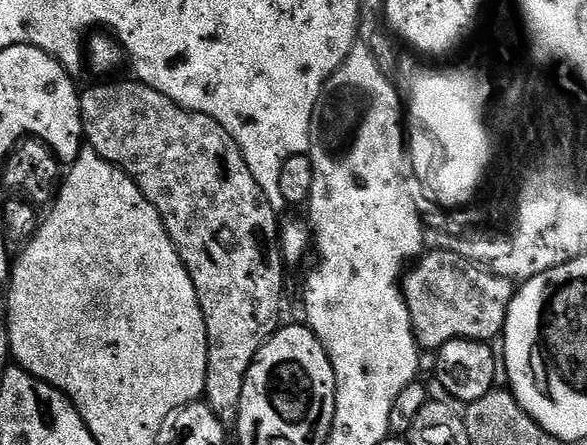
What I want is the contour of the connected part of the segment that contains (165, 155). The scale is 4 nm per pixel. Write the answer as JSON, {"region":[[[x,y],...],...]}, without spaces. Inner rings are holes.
{"region":[[[131,81],[132,83],[108,83],[105,87],[92,87],[88,92],[83,92],[80,109],[83,115],[83,138],[87,146],[95,151],[97,155],[103,157],[107,163],[112,163],[120,167],[138,185],[138,189],[158,209],[162,221],[166,225],[166,233],[170,241],[176,247],[180,259],[186,265],[190,273],[190,281],[194,281],[194,289],[198,293],[198,301],[202,309],[202,317],[206,321],[206,333],[208,334],[208,368],[206,369],[206,389],[203,398],[206,400],[212,412],[224,425],[232,425],[236,422],[236,417],[240,409],[240,398],[242,397],[242,385],[246,381],[246,373],[254,361],[254,357],[260,352],[260,347],[268,338],[281,326],[280,320],[280,298],[284,295],[284,270],[286,264],[284,255],[280,251],[280,228],[281,224],[276,223],[278,213],[266,201],[258,181],[250,173],[250,169],[244,160],[244,154],[240,147],[232,140],[230,133],[218,125],[209,115],[203,115],[197,111],[187,111],[184,107],[179,107],[170,97],[158,93],[153,87],[147,87],[145,83]]]}

